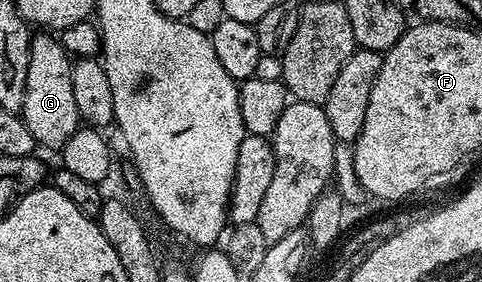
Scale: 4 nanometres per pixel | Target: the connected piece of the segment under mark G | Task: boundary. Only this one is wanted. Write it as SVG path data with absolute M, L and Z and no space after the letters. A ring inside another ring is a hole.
M39 31L32 36L21 116L25 127L29 127L36 146L62 150L63 144L80 128L77 102L73 100L72 64L72 55L63 49L62 42L50 32Z

